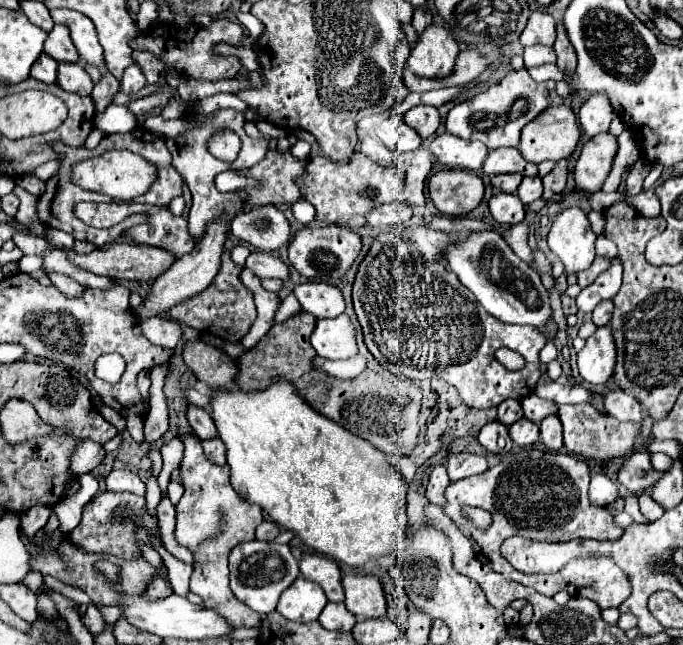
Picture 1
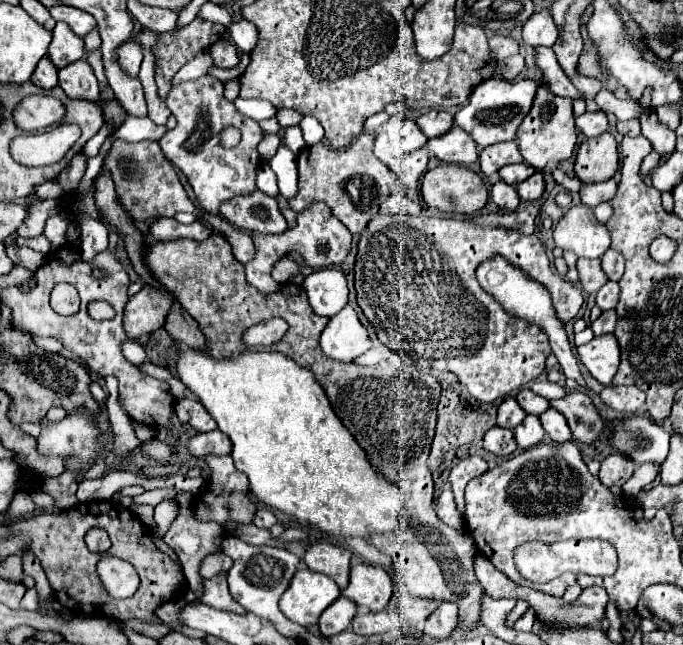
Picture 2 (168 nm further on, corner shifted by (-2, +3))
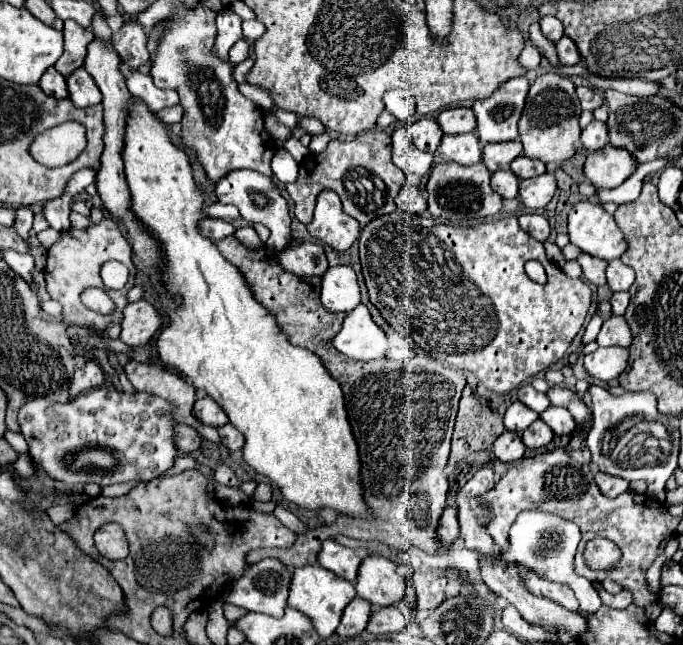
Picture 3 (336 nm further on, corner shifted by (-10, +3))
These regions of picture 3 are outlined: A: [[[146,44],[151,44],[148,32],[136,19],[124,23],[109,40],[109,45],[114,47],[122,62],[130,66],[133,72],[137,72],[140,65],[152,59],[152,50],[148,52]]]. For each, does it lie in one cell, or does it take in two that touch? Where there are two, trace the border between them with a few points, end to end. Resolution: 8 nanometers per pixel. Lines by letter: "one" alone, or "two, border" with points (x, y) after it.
A: one

